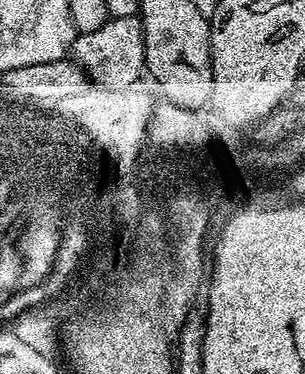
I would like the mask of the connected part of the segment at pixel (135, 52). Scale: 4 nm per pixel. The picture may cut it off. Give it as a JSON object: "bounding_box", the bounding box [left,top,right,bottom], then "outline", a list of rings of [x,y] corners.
{"bounding_box":[71,16,147,87],"outline":[[[137,16],[116,19],[109,17],[101,29],[79,33],[71,47],[71,53],[95,83],[106,87],[133,87],[147,71],[144,32]]]}

